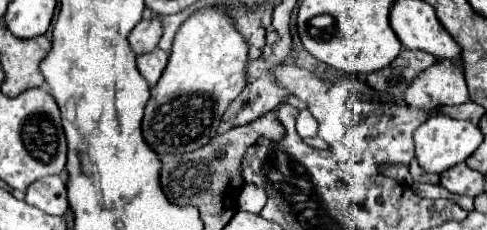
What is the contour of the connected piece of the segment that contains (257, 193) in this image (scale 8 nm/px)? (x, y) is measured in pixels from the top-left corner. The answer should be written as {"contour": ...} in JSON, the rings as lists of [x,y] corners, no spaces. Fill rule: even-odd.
{"contour":[[[254,184],[242,188],[240,196],[238,196],[238,206],[240,210],[246,210],[246,212],[254,212],[254,214],[260,214],[262,208],[266,204],[266,192]]]}

